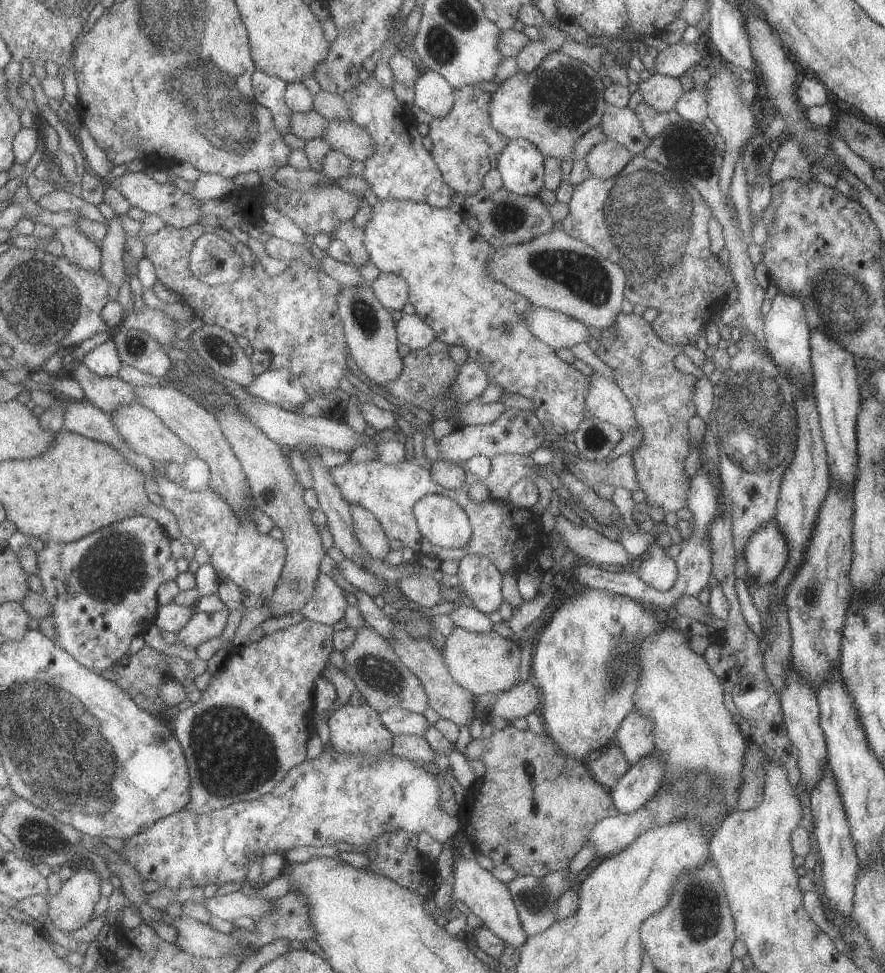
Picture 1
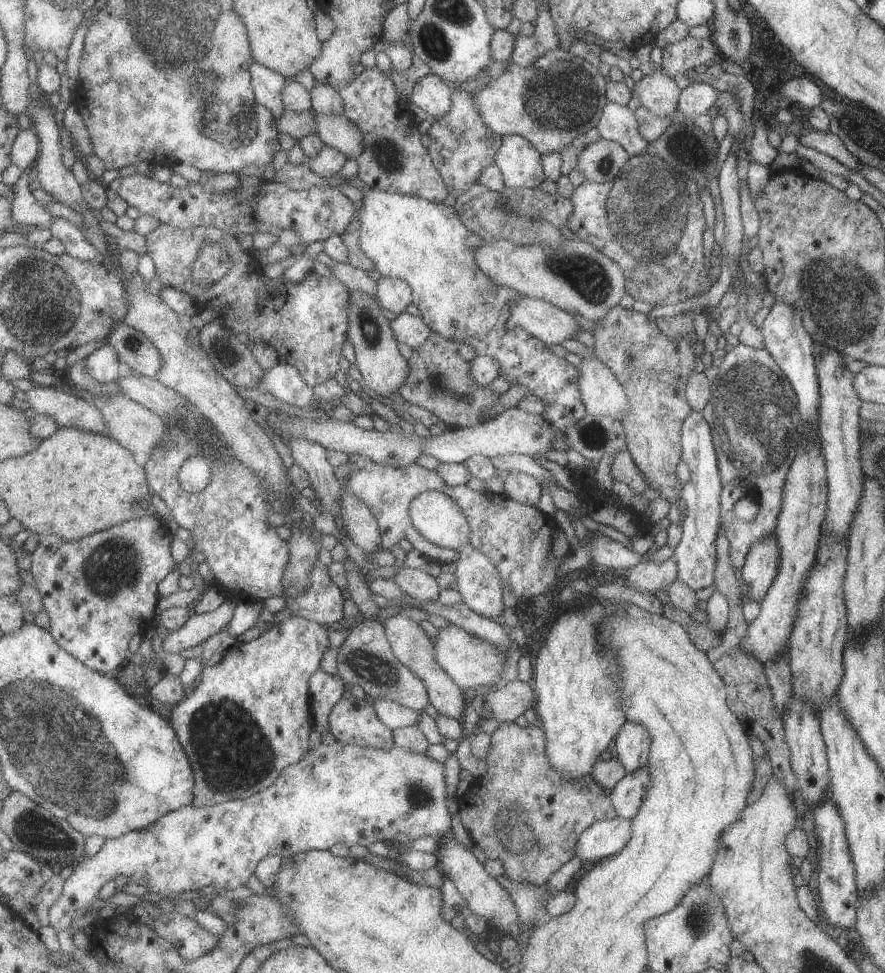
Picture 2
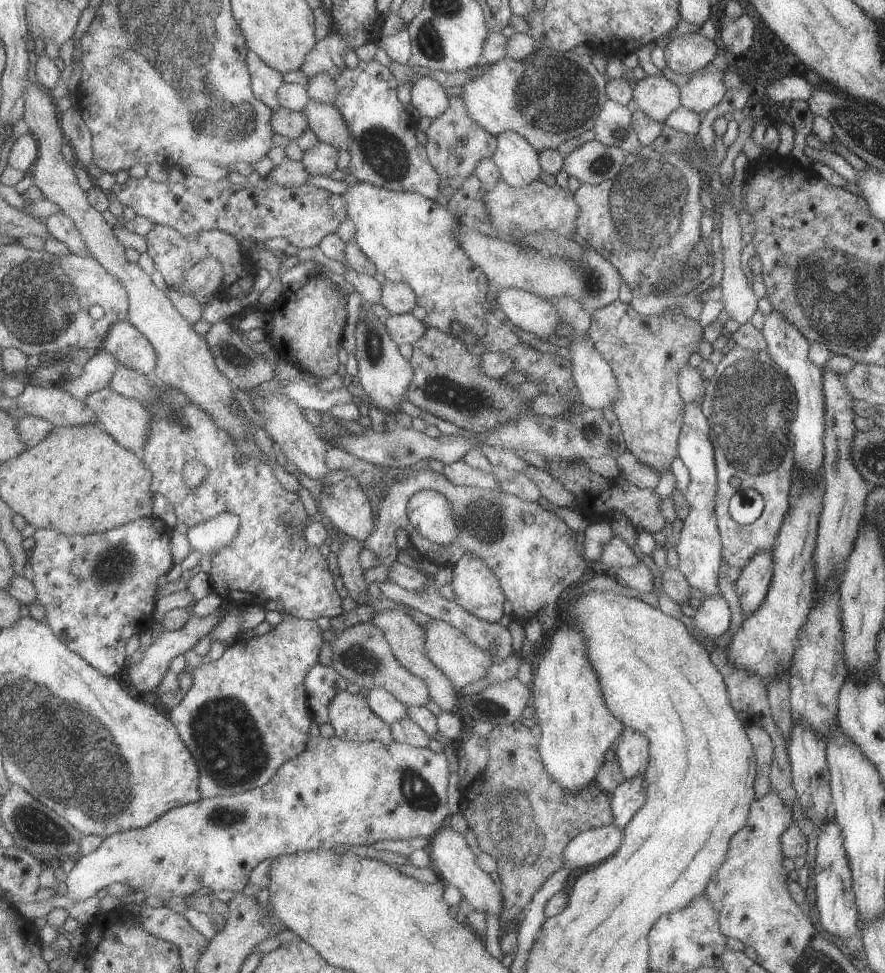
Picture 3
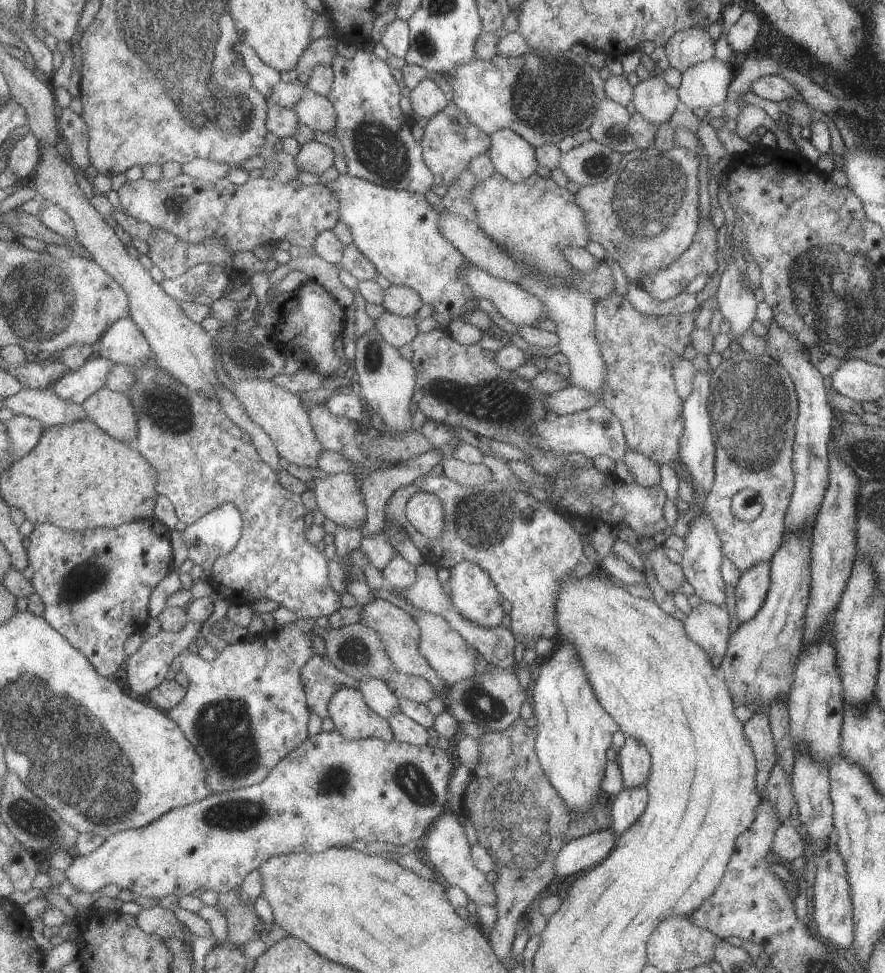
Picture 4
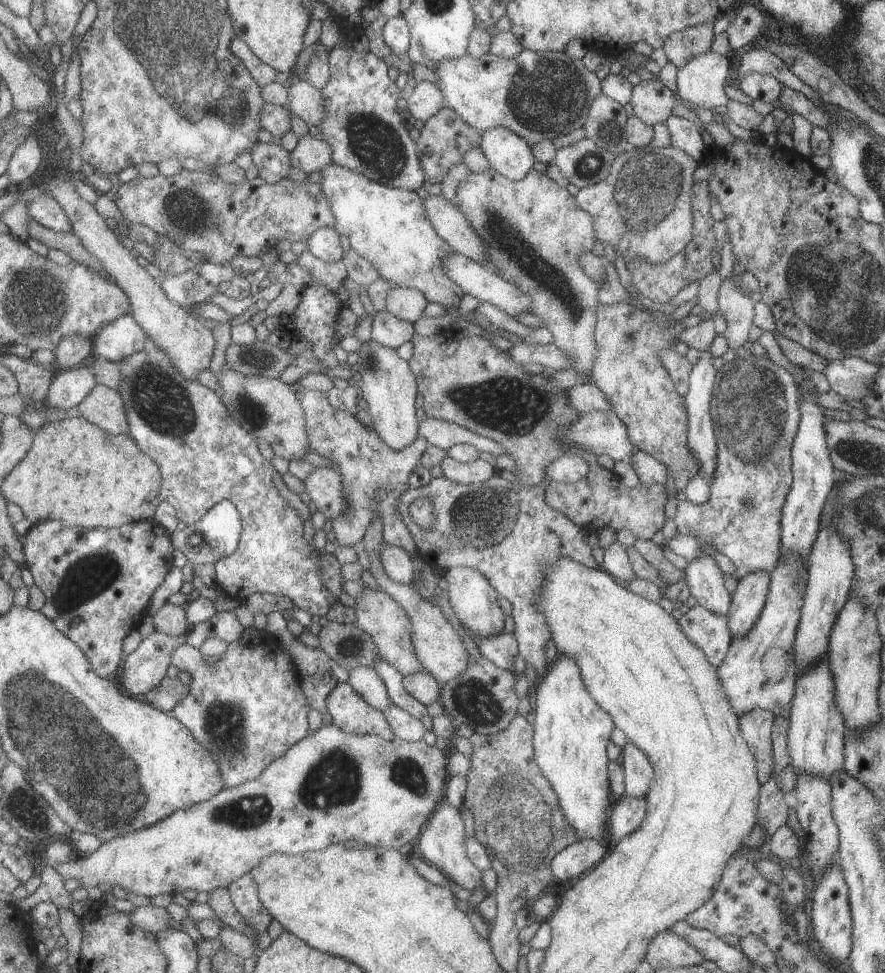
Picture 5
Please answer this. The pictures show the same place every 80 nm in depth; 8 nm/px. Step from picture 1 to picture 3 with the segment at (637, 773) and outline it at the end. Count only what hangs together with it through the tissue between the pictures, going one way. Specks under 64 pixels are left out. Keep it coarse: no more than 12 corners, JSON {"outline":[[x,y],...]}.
{"outline":[[645,775],[625,779],[610,797],[614,823],[625,827],[645,805]]}

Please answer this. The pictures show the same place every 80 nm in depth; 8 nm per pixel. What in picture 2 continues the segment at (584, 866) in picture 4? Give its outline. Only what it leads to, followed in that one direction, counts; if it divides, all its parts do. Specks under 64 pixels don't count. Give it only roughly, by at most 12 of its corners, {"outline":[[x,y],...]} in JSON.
{"outline":[[620,816],[596,821],[579,836],[578,856],[596,862],[632,838]]}

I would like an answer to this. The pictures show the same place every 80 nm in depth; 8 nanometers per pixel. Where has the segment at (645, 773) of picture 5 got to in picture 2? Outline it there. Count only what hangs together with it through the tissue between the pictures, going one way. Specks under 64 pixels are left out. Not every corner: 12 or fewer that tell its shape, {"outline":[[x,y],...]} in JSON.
{"outline":[[626,721],[613,753],[627,772],[649,766],[650,731]]}

